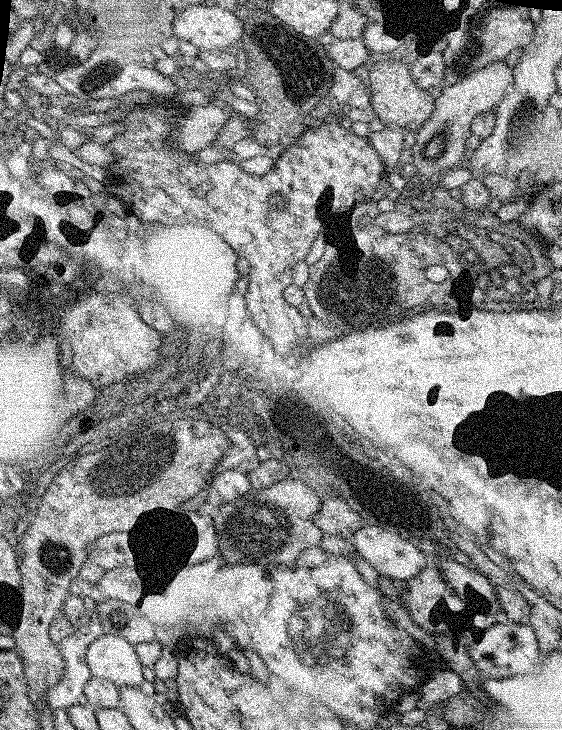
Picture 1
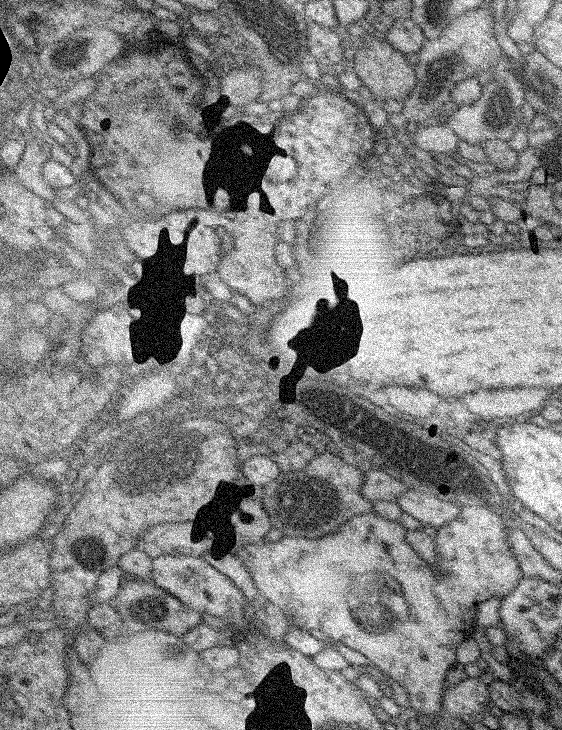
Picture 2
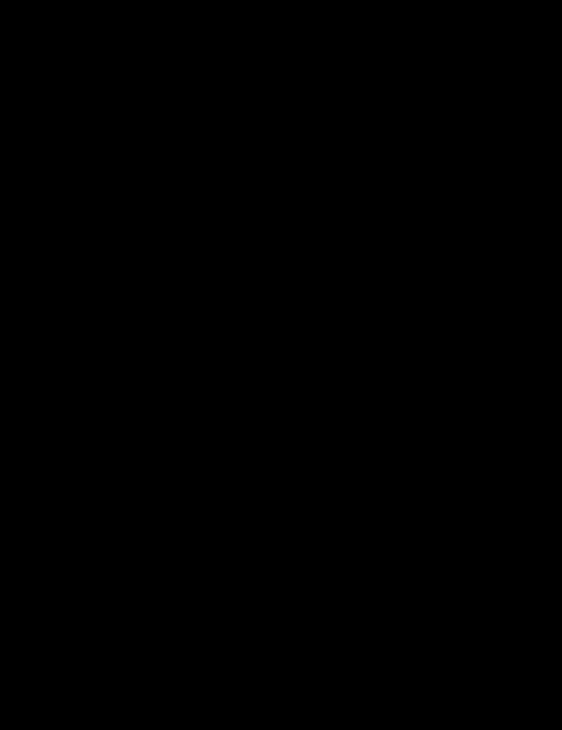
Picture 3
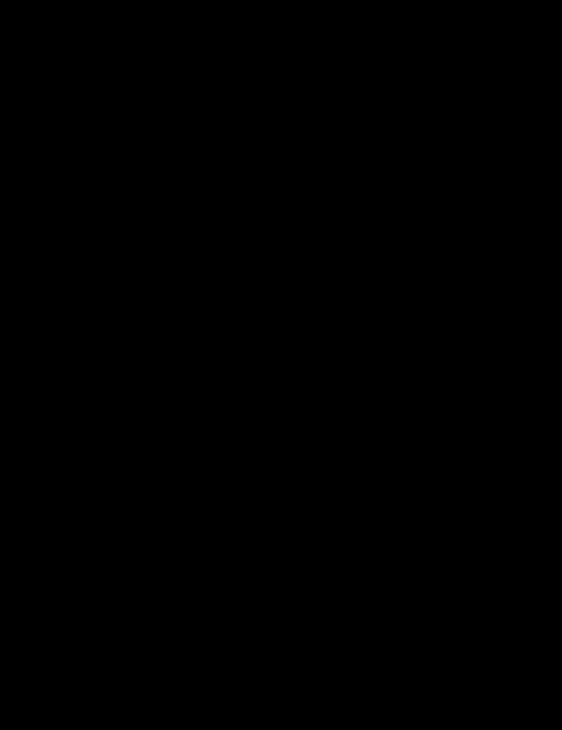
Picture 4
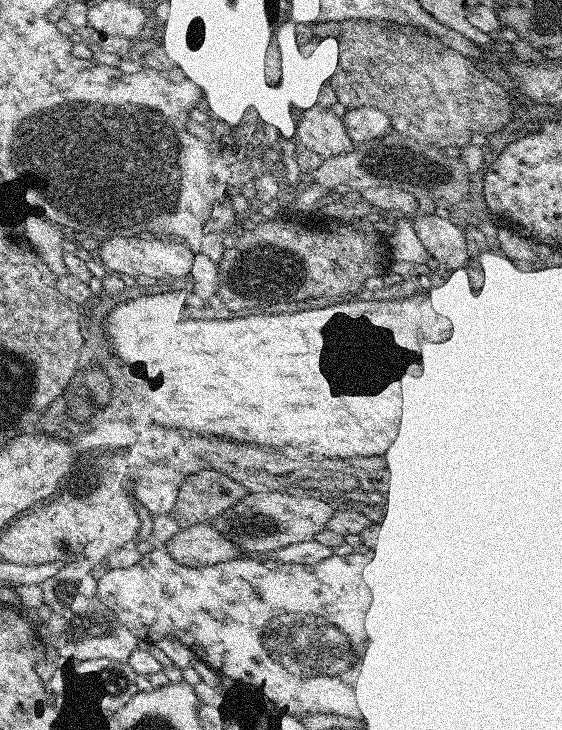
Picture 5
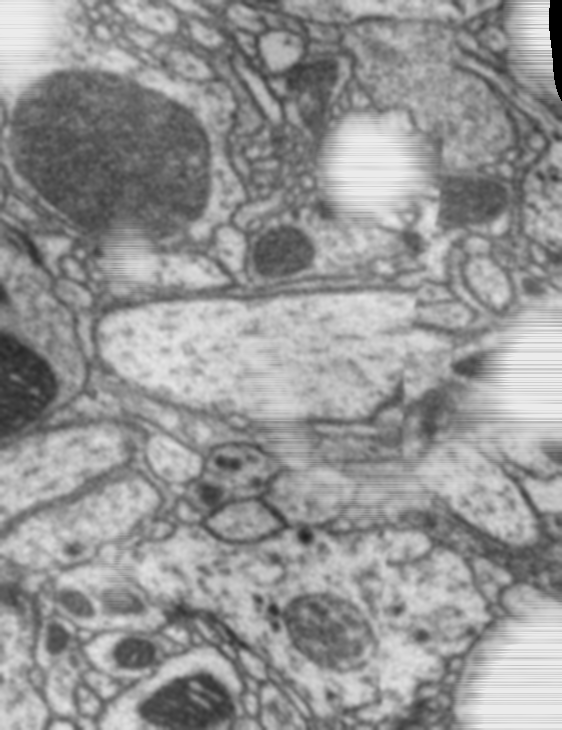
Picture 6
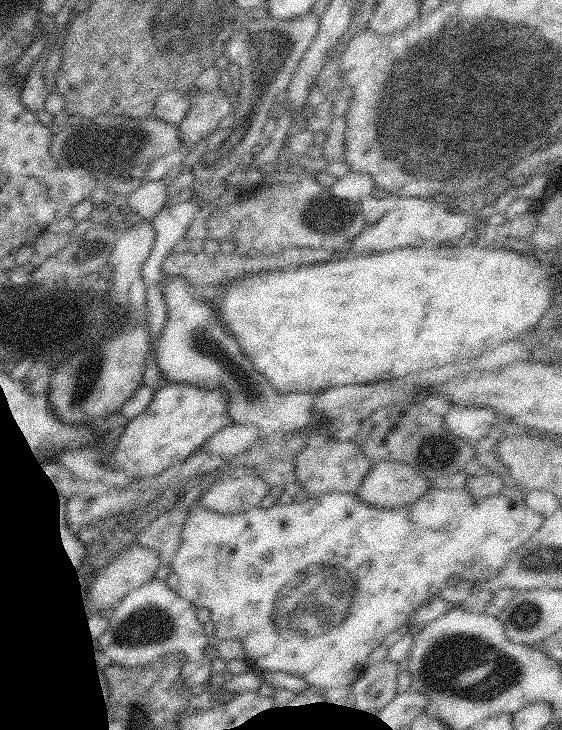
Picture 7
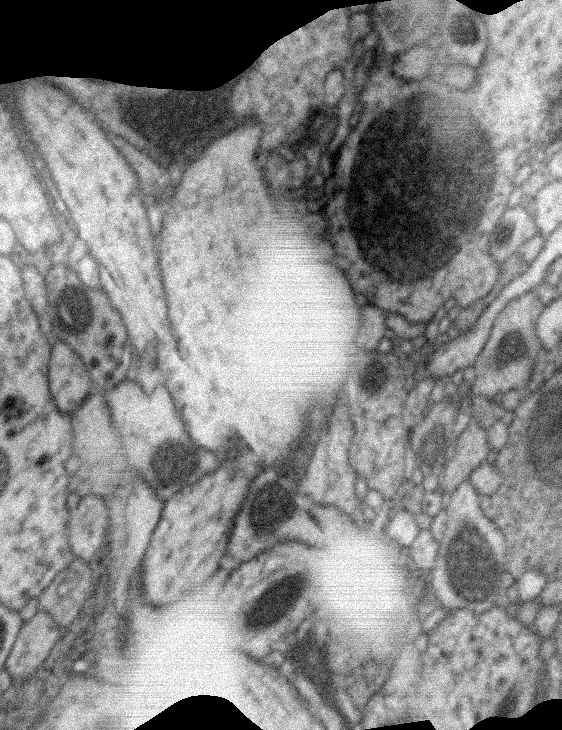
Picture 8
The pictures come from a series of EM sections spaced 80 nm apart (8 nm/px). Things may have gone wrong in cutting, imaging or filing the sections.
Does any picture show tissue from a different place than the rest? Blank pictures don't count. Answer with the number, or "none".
none

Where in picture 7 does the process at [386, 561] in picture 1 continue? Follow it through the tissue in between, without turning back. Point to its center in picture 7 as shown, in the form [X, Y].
[239, 496]

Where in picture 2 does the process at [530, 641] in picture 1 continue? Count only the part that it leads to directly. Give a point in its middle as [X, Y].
[530, 616]

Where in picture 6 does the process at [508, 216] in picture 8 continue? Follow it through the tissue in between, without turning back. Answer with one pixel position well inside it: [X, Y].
[183, 62]

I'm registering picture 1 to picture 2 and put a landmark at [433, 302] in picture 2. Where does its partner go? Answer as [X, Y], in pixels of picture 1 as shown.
[428, 352]

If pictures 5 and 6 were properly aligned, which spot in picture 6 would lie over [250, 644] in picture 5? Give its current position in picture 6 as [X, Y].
[281, 626]

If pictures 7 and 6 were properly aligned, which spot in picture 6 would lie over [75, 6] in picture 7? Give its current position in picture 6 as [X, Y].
[470, 53]

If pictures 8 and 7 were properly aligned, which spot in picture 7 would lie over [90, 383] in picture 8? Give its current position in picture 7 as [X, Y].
[376, 461]

